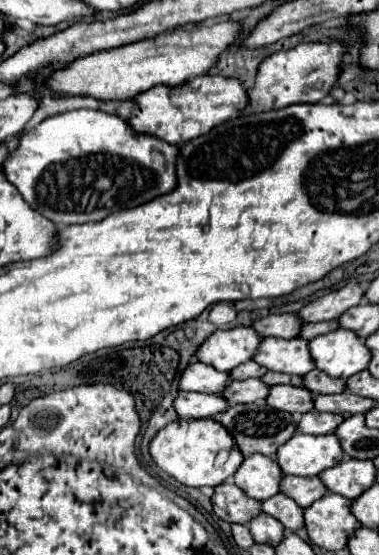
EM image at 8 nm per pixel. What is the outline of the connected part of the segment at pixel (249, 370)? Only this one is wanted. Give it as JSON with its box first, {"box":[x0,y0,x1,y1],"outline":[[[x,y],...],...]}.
{"box":[229,361,267,379],"outline":[[[249,361],[249,363],[241,363],[237,365],[237,369],[231,369],[229,371],[229,379],[247,379],[247,377],[261,377],[265,375],[267,371],[261,369],[261,365]]]}

